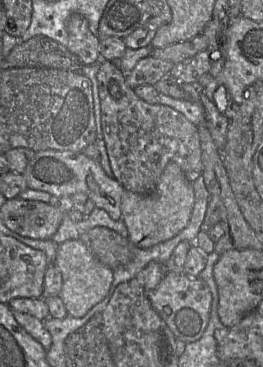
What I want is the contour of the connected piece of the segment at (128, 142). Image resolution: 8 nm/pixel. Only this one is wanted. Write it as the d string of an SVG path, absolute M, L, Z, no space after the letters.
M100 60L97 74L98 91L101 104L102 139L106 145L113 177L125 190L139 194L152 192L159 181L166 165L173 161L183 171L190 182L194 182L203 171L198 128L181 112L161 104L149 104L140 99L126 82L126 74L115 62Z

